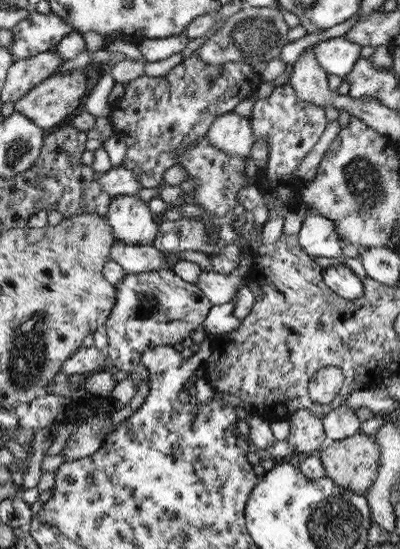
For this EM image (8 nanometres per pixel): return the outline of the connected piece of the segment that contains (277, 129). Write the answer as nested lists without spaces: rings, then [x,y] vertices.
[[[288,82],[273,88],[273,92],[267,98],[253,102],[250,121],[254,141],[266,139],[269,146],[268,163],[265,172],[261,172],[256,186],[260,188],[289,186],[289,188],[297,188],[297,190],[305,187],[307,181],[303,181],[303,178],[297,176],[297,169],[300,168],[301,161],[305,160],[311,149],[324,136],[323,130],[327,126],[325,108],[301,100]]]

